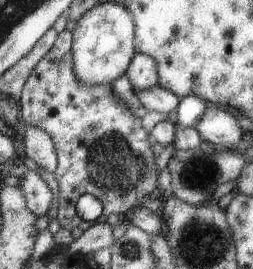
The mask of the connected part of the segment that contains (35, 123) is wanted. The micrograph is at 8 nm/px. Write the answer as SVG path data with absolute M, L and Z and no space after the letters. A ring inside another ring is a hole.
M66 29L57 35L51 48L39 59L39 62L31 69L17 100L18 122L24 126L31 124L33 127L46 132L54 144L56 154L55 181L58 187L58 207L55 219L59 227L72 230L77 227L81 230L90 228L97 222L105 222L108 215L119 215L137 209L141 204L143 195L151 193L155 187L157 171L153 165L153 151L147 141L147 135L141 127L141 120L131 115L131 111L115 101L111 95L111 87L87 87L81 85L75 78L73 71L73 59L70 53L70 44L73 42L73 34ZM89 194L98 199L103 206L101 215L95 221L83 221L76 216L75 205L79 197Z

